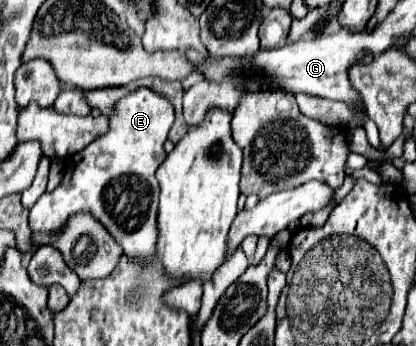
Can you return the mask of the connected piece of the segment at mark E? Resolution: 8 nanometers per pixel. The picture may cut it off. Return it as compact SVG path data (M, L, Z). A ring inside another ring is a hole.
M139 89L127 97L123 97L115 105L115 113L109 117L109 133L105 137L99 137L93 141L83 153L73 155L65 165L65 175L61 179L61 189L57 187L53 193L41 195L41 199L31 207L29 211L29 227L33 233L45 231L45 233L57 233L69 215L77 211L89 211L97 221L109 229L109 233L115 237L115 241L123 247L123 253L135 259L143 259L155 253L157 243L157 207L159 207L159 183L155 179L157 167L165 161L163 143L167 139L167 133L173 125L175 113L167 97L161 97L149 89Z

